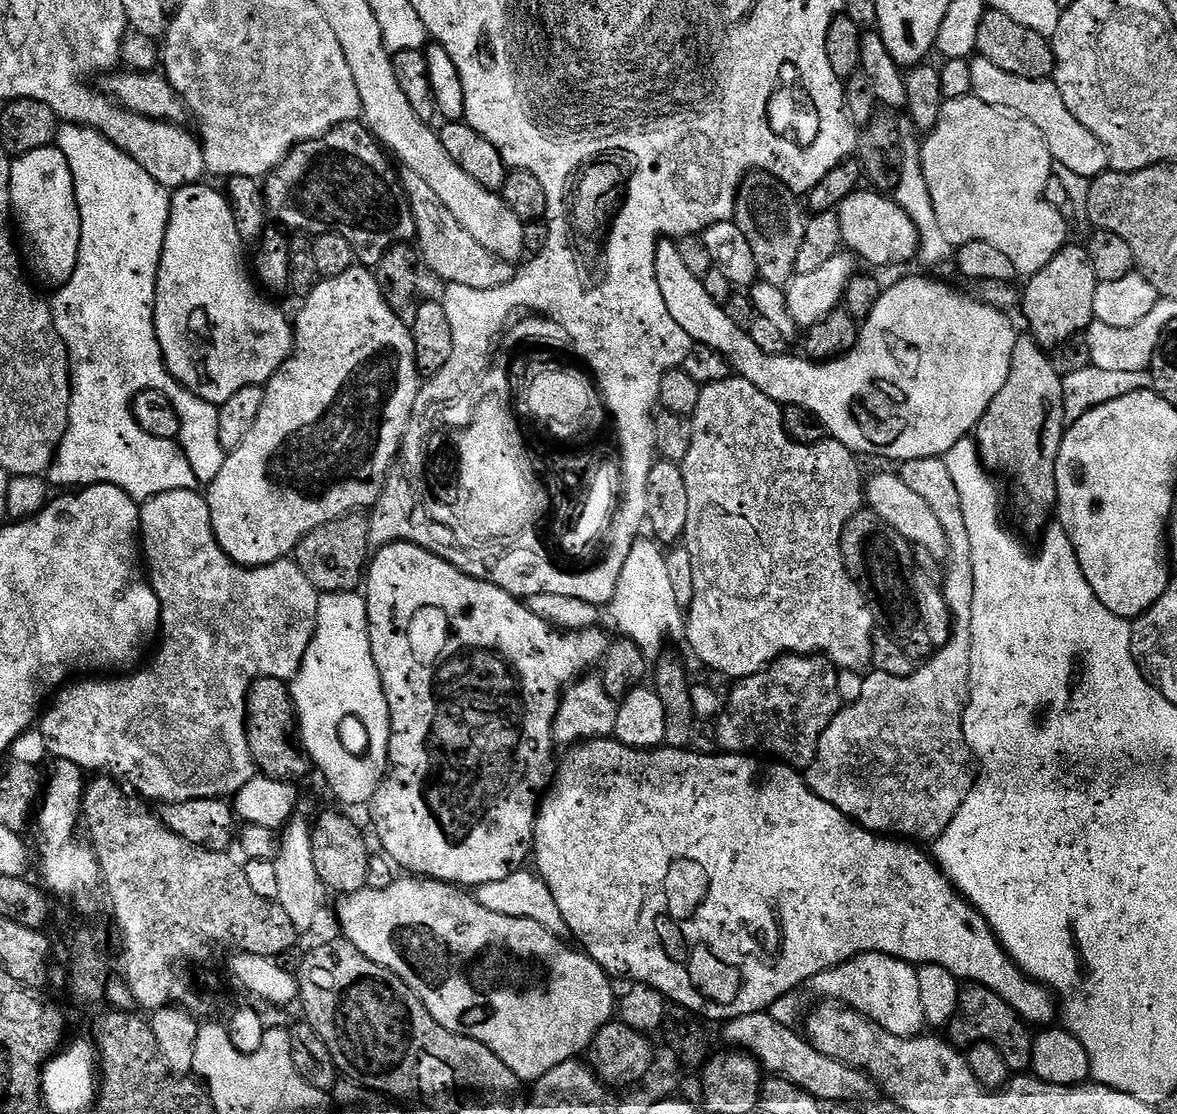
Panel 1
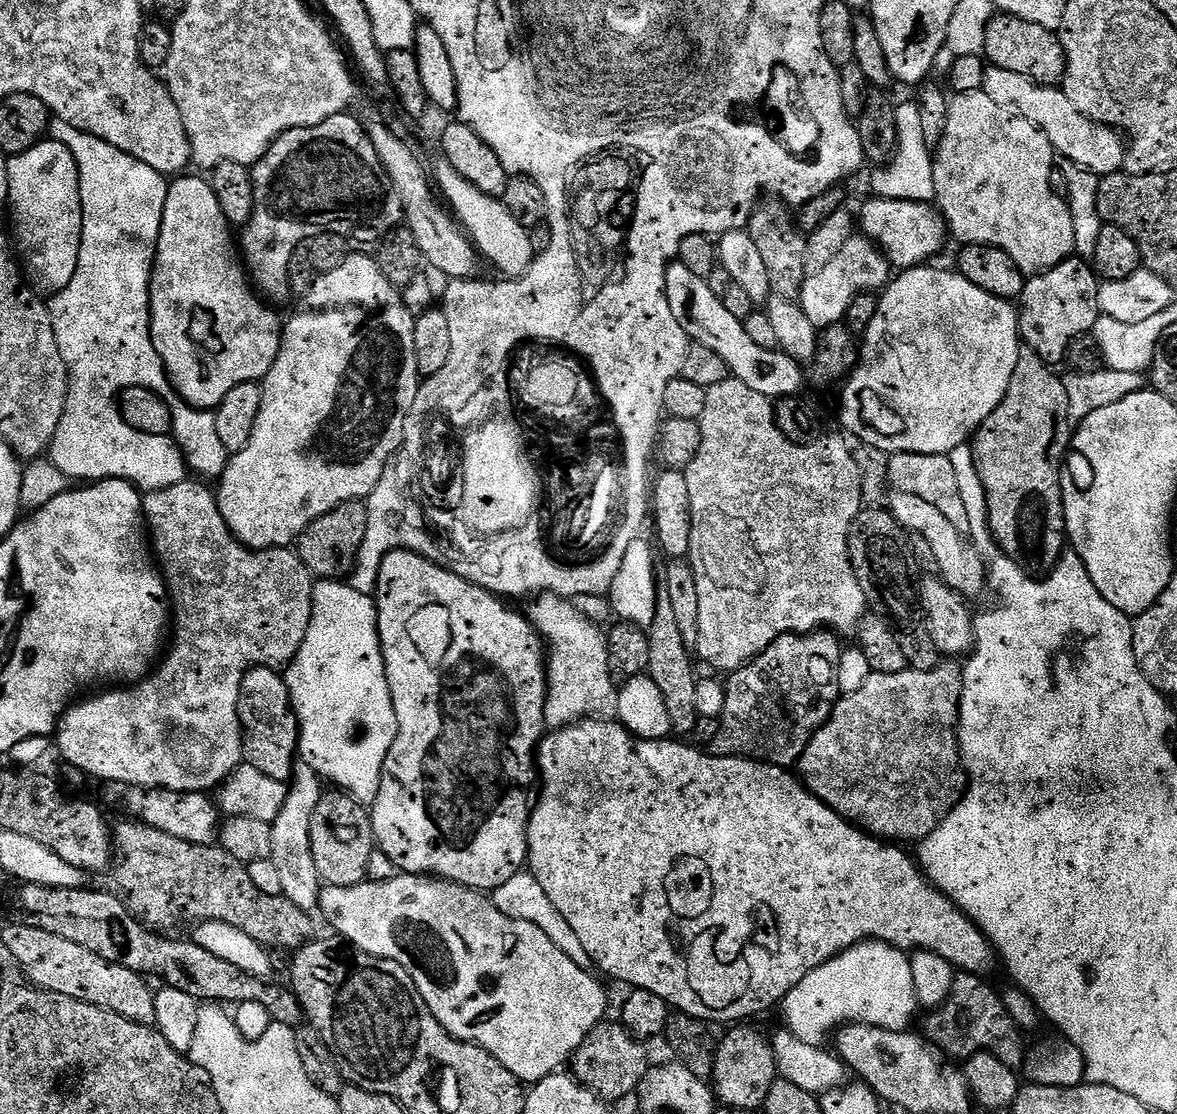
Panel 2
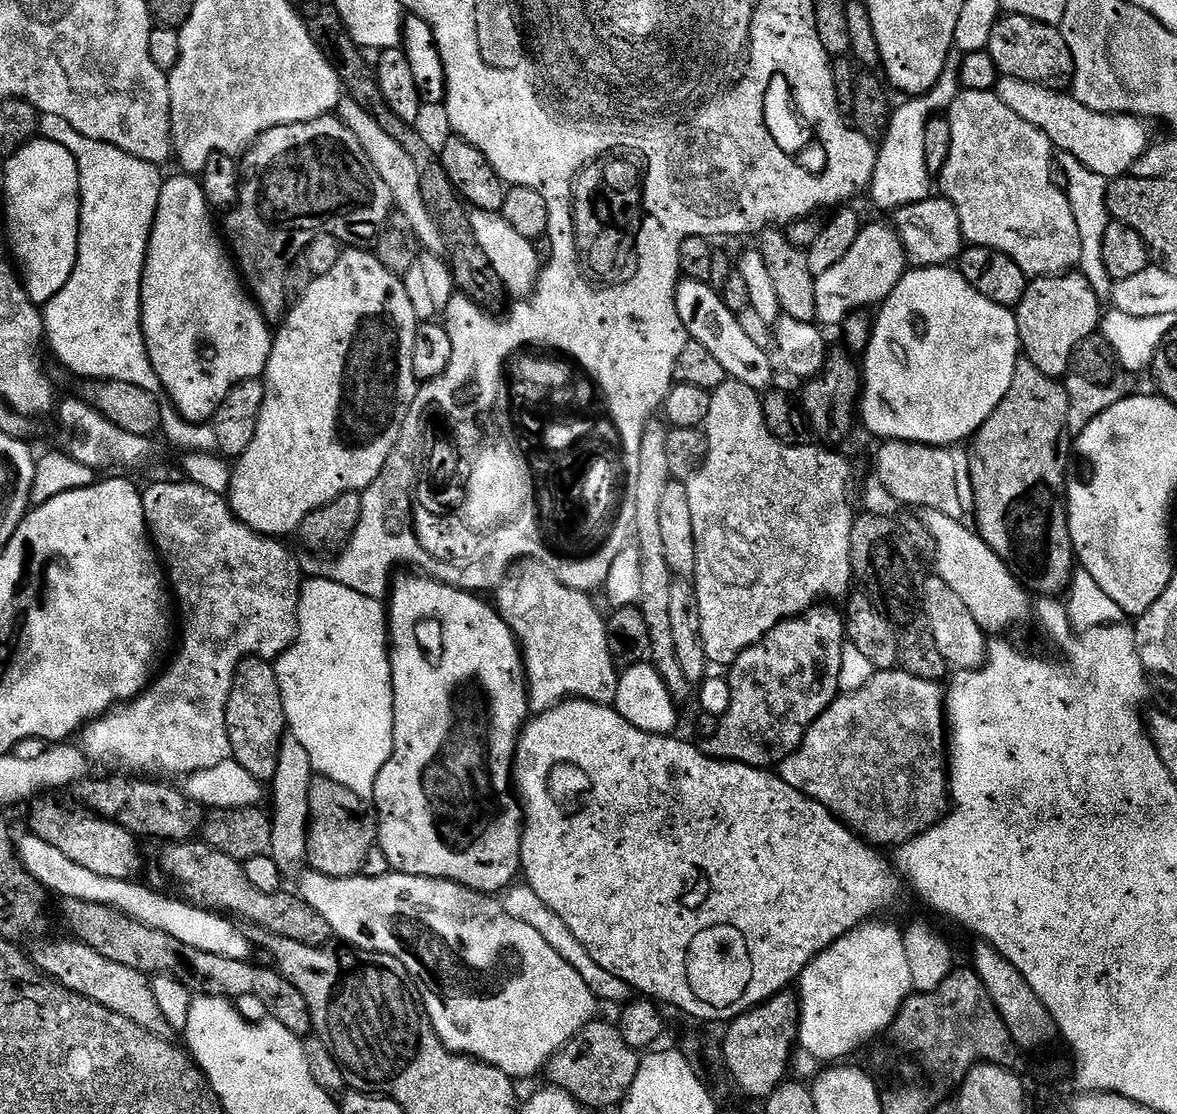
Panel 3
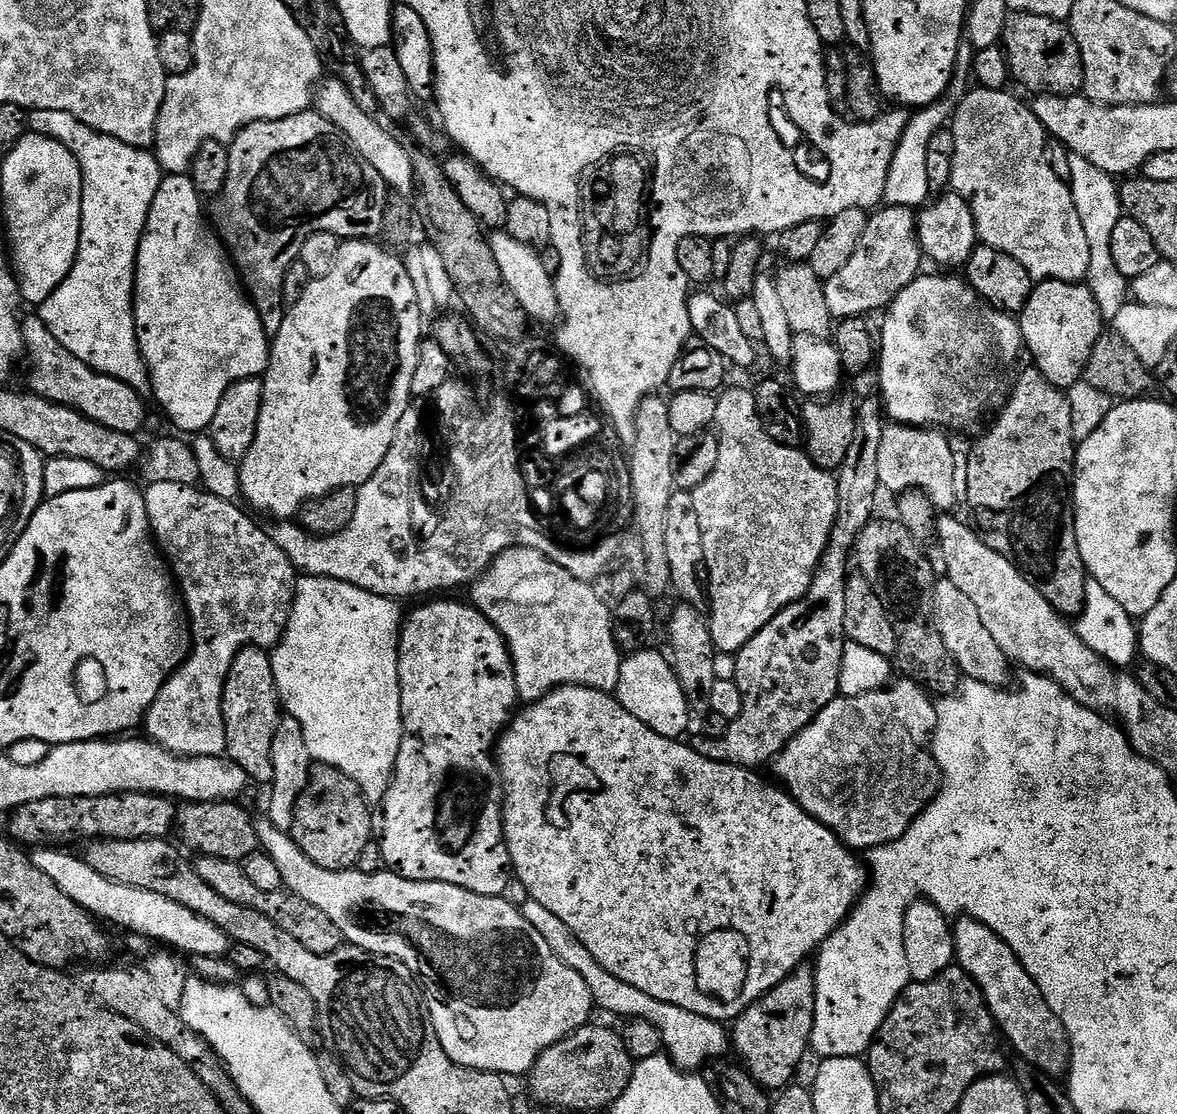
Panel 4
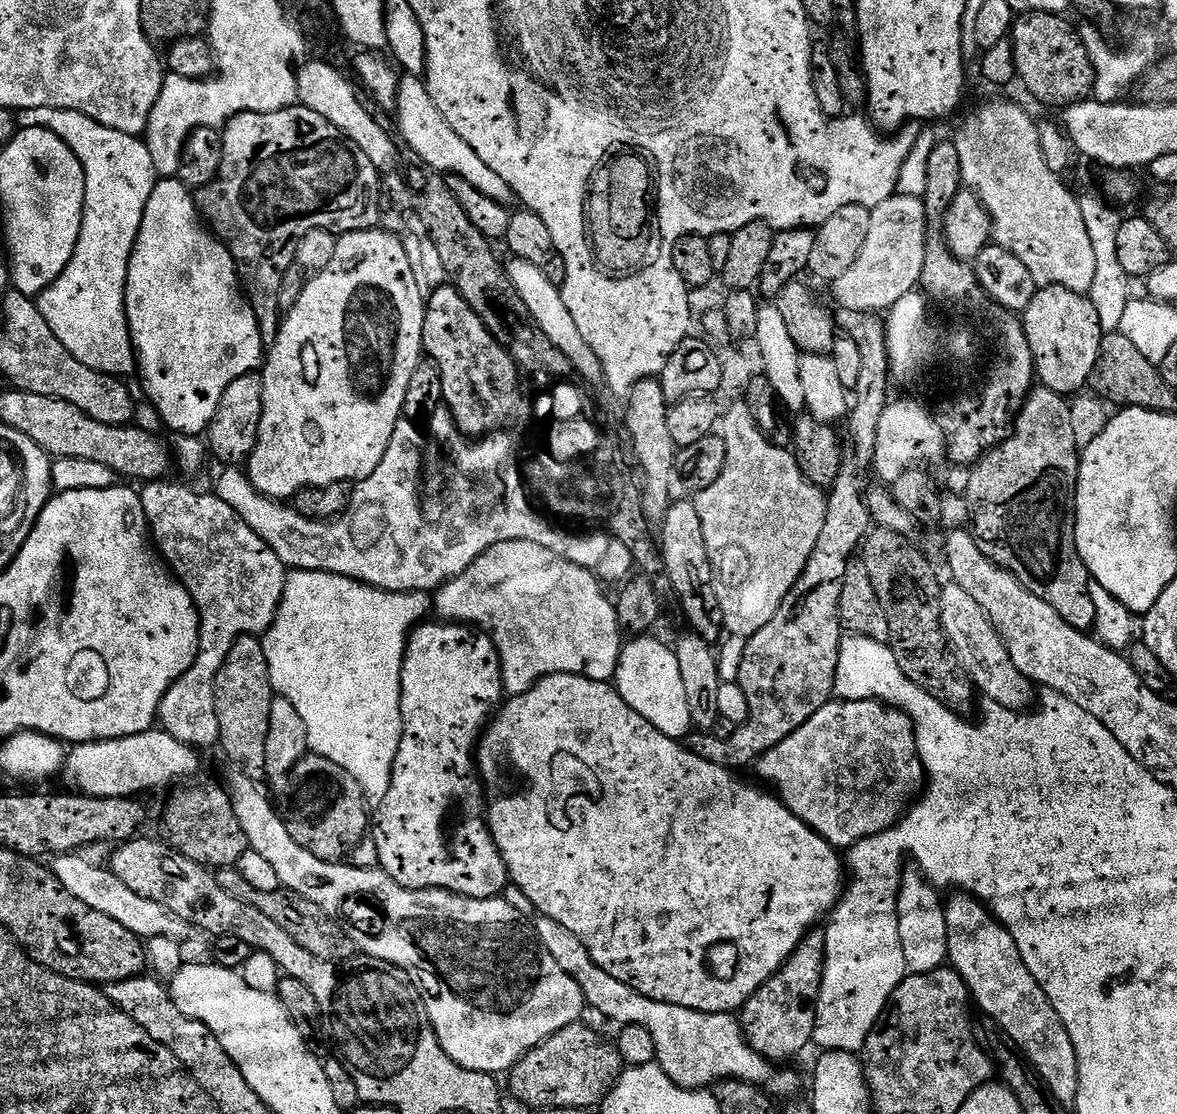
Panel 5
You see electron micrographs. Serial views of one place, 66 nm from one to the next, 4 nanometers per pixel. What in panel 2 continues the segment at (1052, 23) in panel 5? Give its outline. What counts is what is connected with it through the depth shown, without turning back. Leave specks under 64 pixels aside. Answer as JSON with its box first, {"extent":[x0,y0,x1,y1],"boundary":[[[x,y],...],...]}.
{"extent":[983,15,1066,86],"boundary":[[[993,15],[986,30],[983,55],[991,67],[1014,70],[1014,74],[1029,76],[1035,84],[1056,86],[1066,74],[1066,54],[1059,35],[1046,30],[1046,26],[1034,26],[1034,22],[1026,22],[1022,18]]]}

